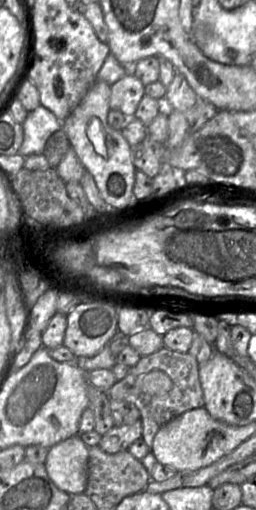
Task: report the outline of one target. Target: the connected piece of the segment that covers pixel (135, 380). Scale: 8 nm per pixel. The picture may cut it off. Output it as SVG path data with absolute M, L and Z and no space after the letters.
M163 346L158 351L143 356L127 375L117 381L107 392L110 399L133 403L140 411L141 438L150 453L158 429L182 413L204 407L203 390L199 379L199 364L188 352L181 353Z

